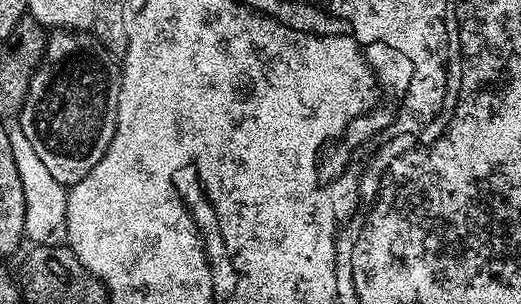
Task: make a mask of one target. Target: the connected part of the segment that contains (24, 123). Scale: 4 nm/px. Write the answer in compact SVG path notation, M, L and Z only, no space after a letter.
M56 31L47 38L44 47L44 58L40 67L30 79L24 105L20 108L18 123L34 147L34 155L42 159L50 175L58 179L65 187L77 185L106 155L110 139L114 139L116 120L118 119L118 95L120 94L121 66L117 58L99 44L88 31Z

